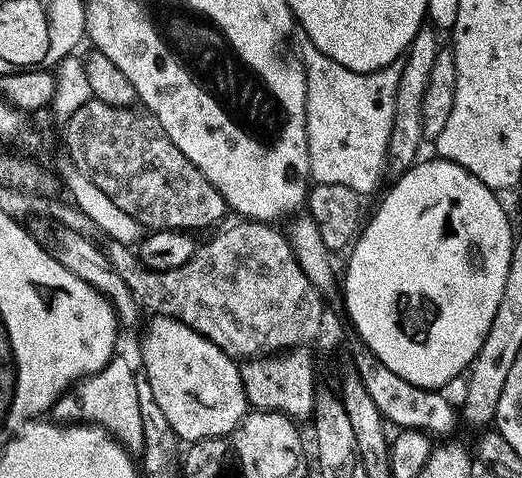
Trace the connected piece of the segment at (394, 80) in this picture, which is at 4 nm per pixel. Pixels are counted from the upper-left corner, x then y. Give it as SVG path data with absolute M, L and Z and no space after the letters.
M296 28L293 34L293 45L295 41L295 49L298 60L301 62L305 75L307 76L307 130L309 131L309 155L311 156L311 180L315 185L336 185L337 187L350 187L352 191L357 191L360 195L368 195L367 193L375 193L379 189L379 184L383 181L383 172L388 172L387 152L389 151L389 141L393 135L393 119L395 118L395 108L397 107L397 83L401 83L402 64L396 63L385 67L376 73L354 73L345 67L341 67L341 63L333 63L333 59L329 59L329 55L325 55L321 51L317 51L317 47L307 37L304 29Z

